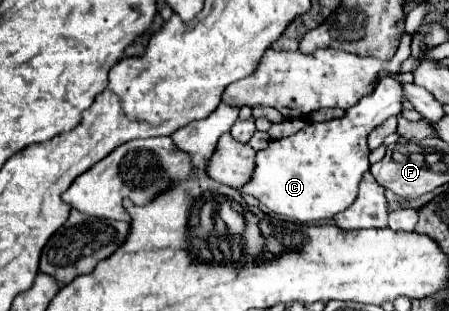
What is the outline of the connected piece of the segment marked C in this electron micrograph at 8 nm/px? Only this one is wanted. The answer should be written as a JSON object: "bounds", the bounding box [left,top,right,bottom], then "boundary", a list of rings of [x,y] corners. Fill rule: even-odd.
{"bounds":[240,77,402,225],"boundary":[[[382,77],[374,93],[358,101],[354,109],[348,109],[346,117],[326,123],[308,123],[298,133],[276,139],[268,149],[258,151],[254,177],[240,193],[254,195],[260,201],[260,208],[273,218],[305,225],[332,219],[356,199],[358,183],[364,171],[370,169],[370,149],[366,143],[370,131],[388,117],[398,115],[402,101],[402,85],[392,77]]]}

